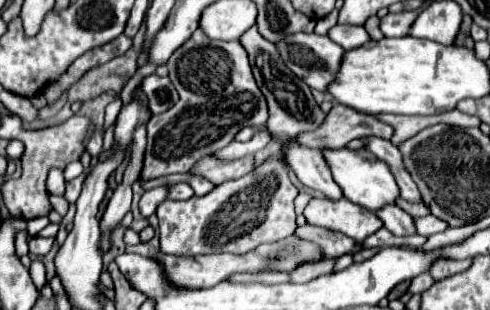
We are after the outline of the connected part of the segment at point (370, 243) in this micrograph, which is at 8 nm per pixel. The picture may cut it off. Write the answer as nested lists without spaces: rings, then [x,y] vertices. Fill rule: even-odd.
[[[385,227],[379,229],[377,233],[369,235],[363,243],[363,247],[399,247],[399,245],[413,245],[413,247],[421,247],[427,239],[421,235],[415,237],[397,237],[393,233],[389,233]]]

